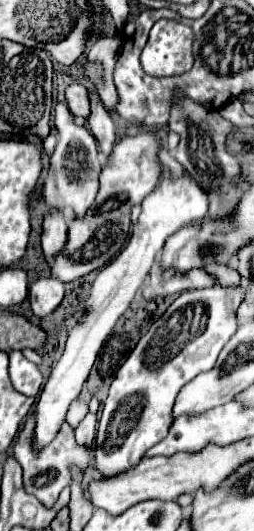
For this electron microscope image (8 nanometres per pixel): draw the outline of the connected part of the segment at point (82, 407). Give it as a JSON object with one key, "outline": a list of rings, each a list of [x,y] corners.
{"outline":[[[78,397],[78,401],[74,401],[74,403],[70,405],[66,421],[68,421],[72,427],[76,427],[76,425],[84,419],[84,415],[86,415],[86,413],[88,413],[88,403],[86,403],[84,399],[80,399],[80,397]]]}

